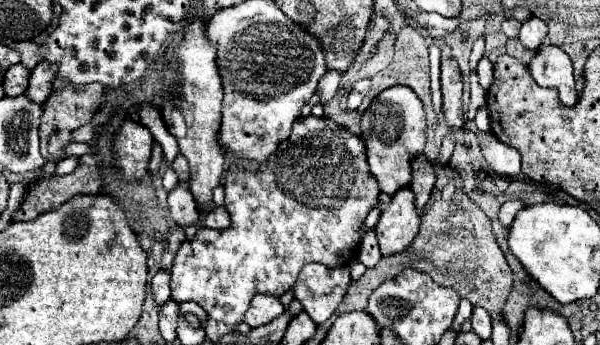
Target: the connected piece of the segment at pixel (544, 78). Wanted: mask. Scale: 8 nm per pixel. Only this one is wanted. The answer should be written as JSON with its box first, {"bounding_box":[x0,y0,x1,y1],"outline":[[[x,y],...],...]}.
{"bounding_box":[528,44,578,106],"outline":[[[542,44],[540,50],[534,52],[528,70],[538,86],[558,88],[564,104],[572,106],[578,100],[578,92],[574,88],[572,60],[560,46]]]}

